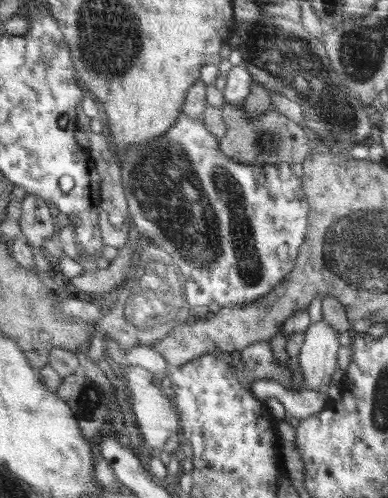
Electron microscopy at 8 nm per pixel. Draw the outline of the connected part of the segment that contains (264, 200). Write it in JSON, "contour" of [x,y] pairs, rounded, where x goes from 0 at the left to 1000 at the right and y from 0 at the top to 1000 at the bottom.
{"contour":[[[466,227],[456,237],[454,249],[425,271],[405,275],[392,283],[358,287],[356,291],[338,291],[332,299],[314,303],[307,313],[312,331],[309,349],[322,384],[322,398],[327,404],[327,418],[335,426],[338,444],[351,452],[366,476],[376,476],[381,486],[407,490],[438,516],[446,528],[459,534],[464,560],[456,552],[433,552],[436,574],[412,576],[420,586],[402,586],[410,598],[423,598],[423,608],[415,608],[405,629],[387,633],[446,633],[454,635],[464,620],[474,620],[482,606],[492,616],[536,614],[546,604],[554,604],[567,616],[629,616],[629,612],[649,612],[649,604],[665,604],[670,596],[698,586],[711,574],[722,572],[724,564],[737,560],[740,552],[760,536],[763,508],[771,496],[784,488],[784,474],[789,472],[791,436],[799,432],[799,408],[791,404],[791,390],[781,382],[781,371],[773,371],[773,359],[763,351],[742,347],[742,335],[727,335],[735,327],[670,331],[670,333],[634,333],[613,329],[585,315],[564,299],[564,277],[546,271],[523,249],[518,235],[485,235],[479,227]]]}

